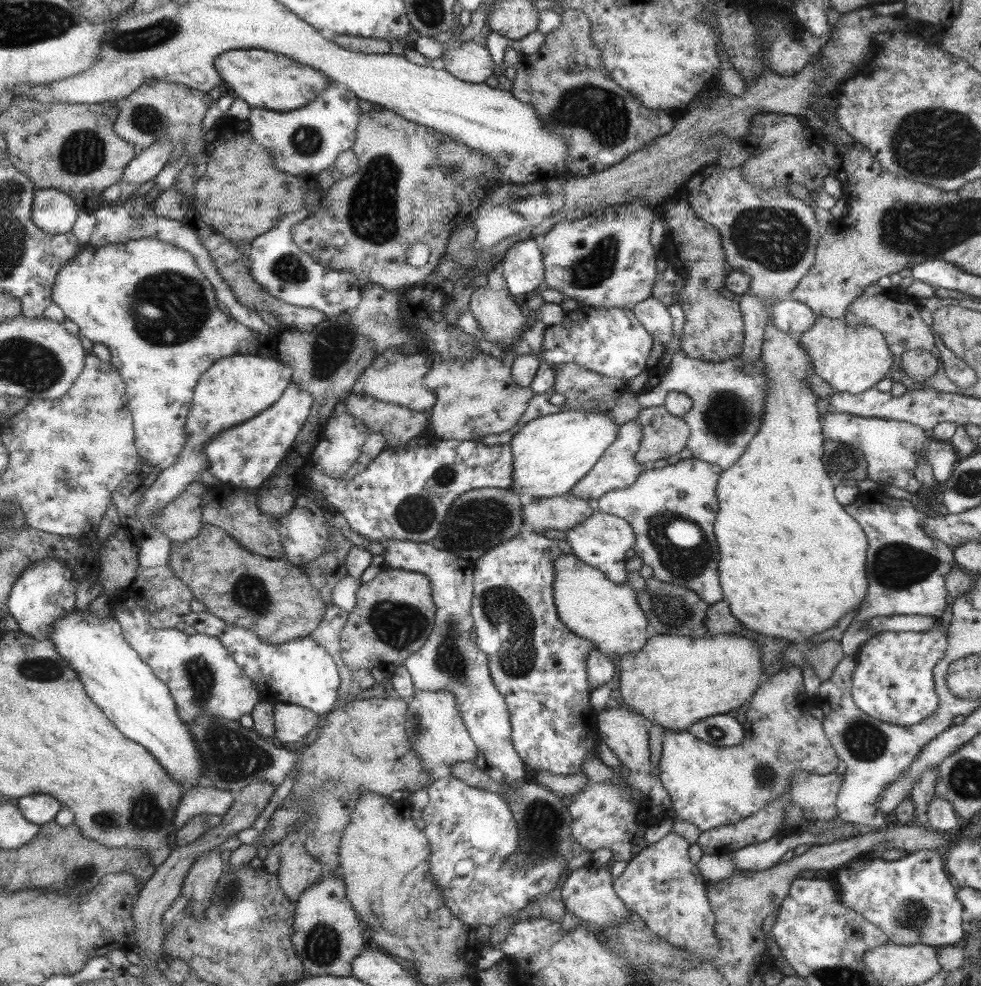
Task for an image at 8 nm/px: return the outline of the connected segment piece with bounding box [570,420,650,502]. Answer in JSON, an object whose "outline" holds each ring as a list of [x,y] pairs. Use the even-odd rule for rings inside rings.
{"outline":[[[630,420],[621,426],[618,426],[618,438],[614,440],[604,456],[591,469],[590,474],[584,476],[575,487],[571,488],[572,495],[582,497],[584,500],[597,501],[601,496],[610,491],[616,491],[631,487],[644,470],[650,468],[650,465],[642,465],[636,462],[635,455],[639,452],[640,439],[642,439],[642,428],[638,426],[636,420]]]}

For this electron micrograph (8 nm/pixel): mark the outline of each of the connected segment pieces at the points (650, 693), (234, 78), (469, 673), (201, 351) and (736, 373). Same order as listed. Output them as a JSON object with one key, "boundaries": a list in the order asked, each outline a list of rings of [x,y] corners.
{"boundaries":[[[[652,633],[644,649],[622,655],[618,666],[620,693],[632,711],[640,713],[648,722],[658,723],[664,730],[684,731],[709,716],[728,714],[755,694],[762,678],[762,647],[754,639],[730,634],[693,637]]],[[[260,49],[224,52],[224,55],[216,56],[215,66],[222,75],[225,87],[232,88],[238,98],[245,100],[251,107],[266,108],[278,112],[290,112],[310,104],[311,101],[322,95],[322,92],[327,88],[328,82],[332,81],[330,77],[326,78],[326,73],[322,73],[320,69],[309,67],[299,61],[293,61],[291,57]]],[[[380,540],[386,548],[382,552],[384,562],[388,563],[393,569],[406,569],[410,572],[424,573],[431,579],[432,592],[434,593],[435,606],[438,609],[435,616],[435,627],[432,634],[428,637],[424,646],[408,656],[404,661],[404,666],[411,674],[413,687],[415,690],[428,690],[436,692],[452,692],[456,696],[456,704],[459,706],[459,712],[463,716],[464,724],[471,733],[472,740],[479,749],[479,756],[473,763],[482,769],[488,776],[494,780],[504,782],[504,794],[502,797],[510,805],[519,798],[517,787],[521,780],[526,779],[526,762],[520,759],[516,752],[515,744],[512,743],[512,725],[511,716],[508,713],[508,704],[504,700],[504,695],[494,686],[492,680],[490,664],[484,651],[480,651],[478,644],[472,642],[472,628],[475,628],[474,616],[470,616],[472,605],[472,578],[466,582],[466,570],[468,570],[468,559],[448,552],[445,549],[437,549],[428,543],[410,542],[410,540]]],[[[142,237],[134,239],[128,243],[112,243],[106,246],[98,247],[96,251],[91,249],[80,253],[67,267],[60,272],[60,276],[55,286],[55,302],[58,303],[67,314],[70,321],[75,322],[81,330],[81,333],[94,344],[101,343],[110,348],[113,353],[113,364],[119,368],[124,376],[124,381],[128,386],[128,397],[131,401],[131,409],[135,416],[136,427],[136,448],[138,448],[139,457],[143,458],[146,465],[152,465],[162,470],[171,468],[179,460],[187,440],[187,419],[194,402],[195,388],[199,385],[199,380],[204,372],[212,367],[219,359],[224,359],[234,355],[253,355],[268,357],[274,355],[274,350],[270,348],[268,336],[253,332],[247,325],[234,322],[230,316],[226,316],[218,306],[216,306],[215,288],[211,281],[207,279],[196,264],[195,256],[186,249],[180,248],[156,237]]],[[[678,304],[671,305],[669,309],[674,321],[673,338],[665,346],[666,350],[662,360],[647,371],[648,382],[636,393],[636,402],[640,404],[640,408],[652,408],[652,406],[662,406],[670,392],[686,394],[693,400],[692,409],[683,417],[691,429],[691,437],[688,439],[687,447],[692,451],[692,457],[709,462],[709,464],[716,464],[723,471],[726,471],[740,459],[740,456],[743,456],[748,448],[748,443],[752,442],[755,435],[760,432],[764,409],[767,406],[767,384],[769,384],[766,381],[763,363],[760,358],[759,362],[753,366],[742,365],[739,356],[720,363],[688,357],[680,347],[683,328],[687,323],[686,313]]]]}

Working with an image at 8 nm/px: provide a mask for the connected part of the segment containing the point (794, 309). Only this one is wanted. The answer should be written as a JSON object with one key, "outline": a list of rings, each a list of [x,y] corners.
{"outline":[[[790,297],[773,303],[771,317],[775,326],[799,340],[808,330],[814,327],[819,316],[810,307]]]}

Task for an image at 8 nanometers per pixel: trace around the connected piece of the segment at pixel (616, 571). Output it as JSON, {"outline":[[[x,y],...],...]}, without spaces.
{"outline":[[[596,510],[583,523],[566,531],[566,538],[573,554],[584,563],[592,565],[608,576],[614,583],[627,582],[627,553],[636,544],[636,534],[632,525],[622,517]]]}

